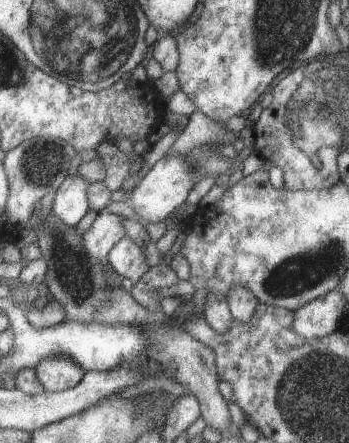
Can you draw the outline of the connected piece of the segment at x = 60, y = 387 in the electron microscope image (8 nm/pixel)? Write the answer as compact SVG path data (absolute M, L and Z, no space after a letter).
M52 355L42 359L35 367L35 375L44 392L56 393L76 386L82 375L82 367L78 367L66 355Z

